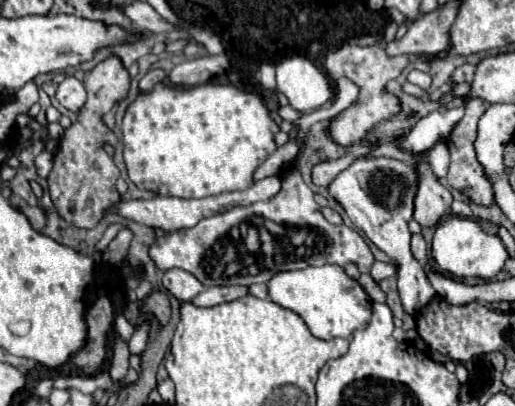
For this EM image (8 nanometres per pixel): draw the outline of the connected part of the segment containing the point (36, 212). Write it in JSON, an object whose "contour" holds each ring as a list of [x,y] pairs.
{"contour":[[[38,207],[26,209],[24,215],[28,217],[28,221],[30,221],[30,225],[32,225],[34,231],[42,231],[42,229],[44,229],[44,213],[42,213]]]}

